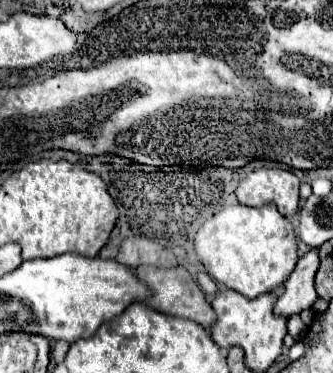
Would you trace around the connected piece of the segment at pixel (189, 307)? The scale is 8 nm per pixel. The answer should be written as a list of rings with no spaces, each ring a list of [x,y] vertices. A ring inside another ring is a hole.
[[[141,265],[135,269],[135,273],[139,273],[139,277],[155,291],[155,295],[151,297],[151,301],[147,299],[145,305],[149,305],[151,309],[171,315],[171,317],[183,317],[183,319],[191,319],[199,325],[203,325],[205,329],[209,329],[215,323],[215,311],[211,307],[211,303],[207,303],[205,293],[201,291],[201,287],[195,283],[195,279],[187,273],[185,267],[173,267],[173,269],[159,269],[159,267],[151,267],[151,265]]]

